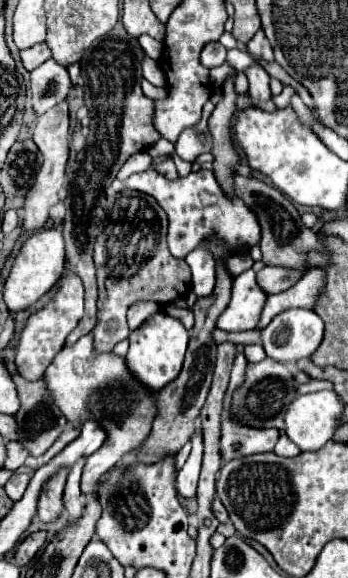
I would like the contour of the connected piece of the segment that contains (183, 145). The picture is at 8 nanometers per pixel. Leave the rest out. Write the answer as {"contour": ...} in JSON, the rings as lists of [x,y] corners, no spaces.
{"contour":[[[205,102],[203,106],[203,118],[199,122],[199,126],[193,126],[193,128],[187,128],[181,132],[177,144],[175,144],[175,152],[179,158],[187,160],[187,162],[193,162],[199,154],[203,152],[211,152],[211,134],[207,130],[207,118],[209,114],[213,112],[213,102]]]}

